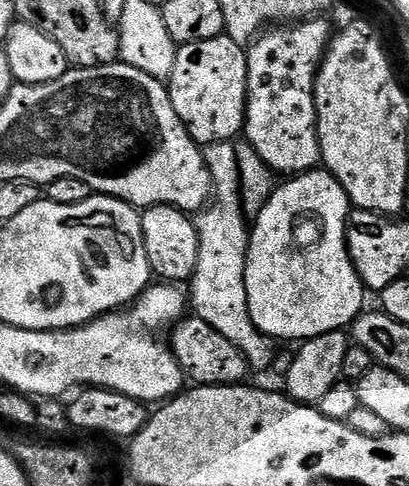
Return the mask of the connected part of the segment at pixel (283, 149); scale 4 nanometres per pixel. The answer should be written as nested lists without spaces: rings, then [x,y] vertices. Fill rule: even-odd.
[[[322,16],[294,23],[279,23],[259,34],[247,49],[247,119],[245,139],[255,148],[255,154],[276,174],[298,175],[316,168],[321,161],[317,107],[315,106],[315,80],[319,68],[331,46],[333,28]]]

